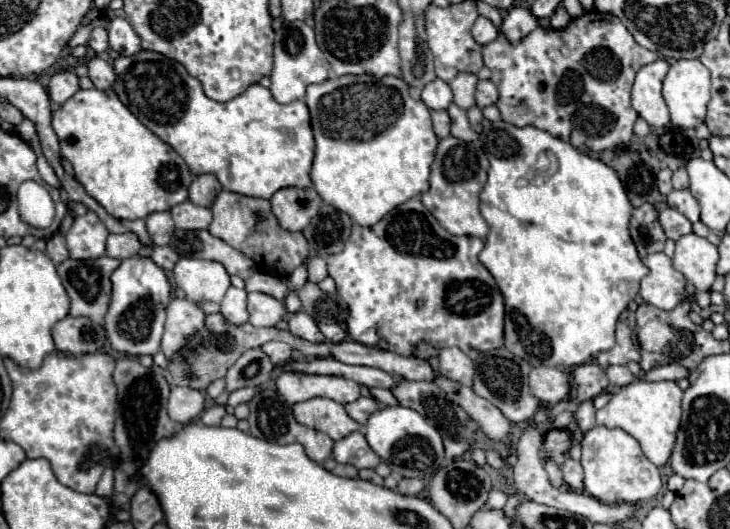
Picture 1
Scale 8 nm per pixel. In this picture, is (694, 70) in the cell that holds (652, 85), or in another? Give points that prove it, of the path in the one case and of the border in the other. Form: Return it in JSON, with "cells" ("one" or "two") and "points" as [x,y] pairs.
{"cells":"two","points":[[670,63],[669,71],[667,72],[665,79],[663,80],[663,98],[665,99],[665,102],[667,103],[667,108],[669,109],[670,125]]}

